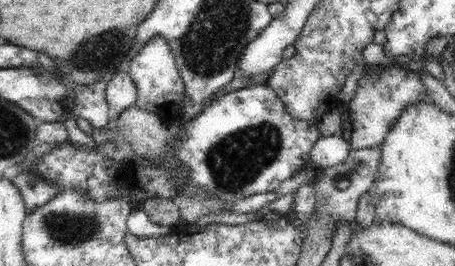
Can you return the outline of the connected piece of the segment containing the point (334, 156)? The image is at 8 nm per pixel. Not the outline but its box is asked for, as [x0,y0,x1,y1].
[309,136,351,171]

